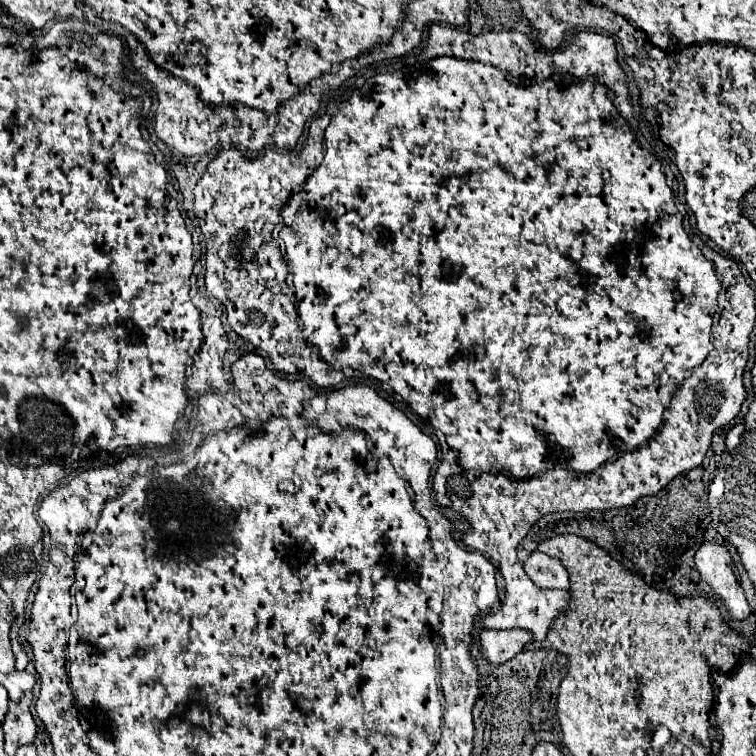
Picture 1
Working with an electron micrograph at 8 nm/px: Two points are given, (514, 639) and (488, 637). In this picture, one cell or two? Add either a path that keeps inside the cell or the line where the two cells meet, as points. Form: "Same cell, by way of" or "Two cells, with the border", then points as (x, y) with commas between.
Same cell, by way of (501, 639)

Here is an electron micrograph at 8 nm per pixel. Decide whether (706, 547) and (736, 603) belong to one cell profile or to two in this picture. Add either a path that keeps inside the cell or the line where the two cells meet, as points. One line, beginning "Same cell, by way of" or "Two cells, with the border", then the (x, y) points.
Same cell, by way of (713, 580)

